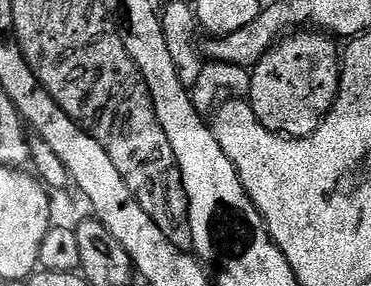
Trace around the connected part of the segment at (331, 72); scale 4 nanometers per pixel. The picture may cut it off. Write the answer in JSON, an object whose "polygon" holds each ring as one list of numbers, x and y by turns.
{"polygon":[[294,31,281,38,273,48,269,49,263,55,263,59,259,59,259,63,253,66,251,70,252,77,250,79,250,89,247,100,251,108,255,111,255,115,259,119,259,123,263,123,263,127,267,127,271,133,280,133,282,137,306,137,311,135,319,127,322,119,329,114,329,108,333,105,333,100,337,97,337,88,341,82,341,62,339,60,339,49,336,49,334,38,320,31]]}

